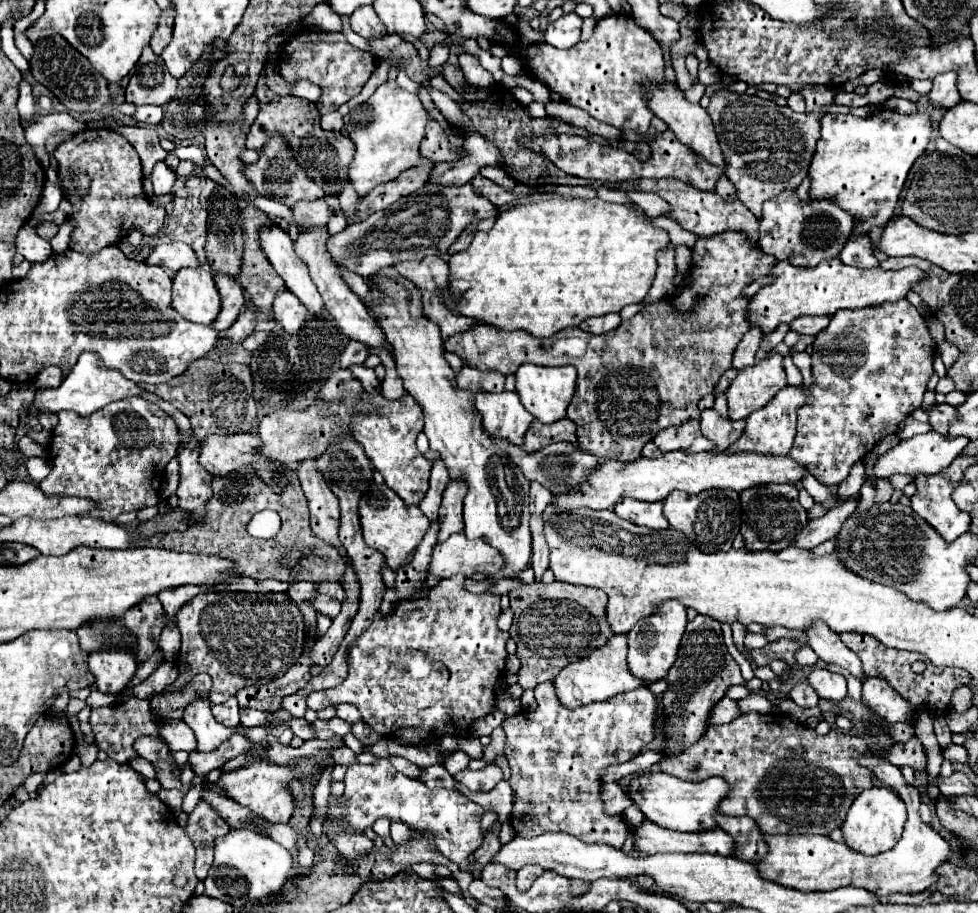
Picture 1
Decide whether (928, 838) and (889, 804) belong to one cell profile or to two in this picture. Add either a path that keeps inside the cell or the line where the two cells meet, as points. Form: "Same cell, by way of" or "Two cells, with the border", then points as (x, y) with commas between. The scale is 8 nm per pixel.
Two cells, with the border (861, 852), (863, 854), (875, 855), (890, 850), (895, 846), (897, 840), (901, 838), (907, 823), (908, 814), (905, 801), (894, 789), (884, 785)

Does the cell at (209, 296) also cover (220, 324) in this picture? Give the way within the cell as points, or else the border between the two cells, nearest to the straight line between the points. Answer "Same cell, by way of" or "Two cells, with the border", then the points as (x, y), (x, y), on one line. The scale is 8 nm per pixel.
Two cells, with the border (213, 272), (217, 290), (219, 290), (221, 295), (221, 311), (213, 325)

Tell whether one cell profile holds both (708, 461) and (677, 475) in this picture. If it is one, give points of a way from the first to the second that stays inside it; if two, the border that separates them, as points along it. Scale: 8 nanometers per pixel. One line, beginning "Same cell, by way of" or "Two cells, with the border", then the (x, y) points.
Same cell, by way of (694, 474)

